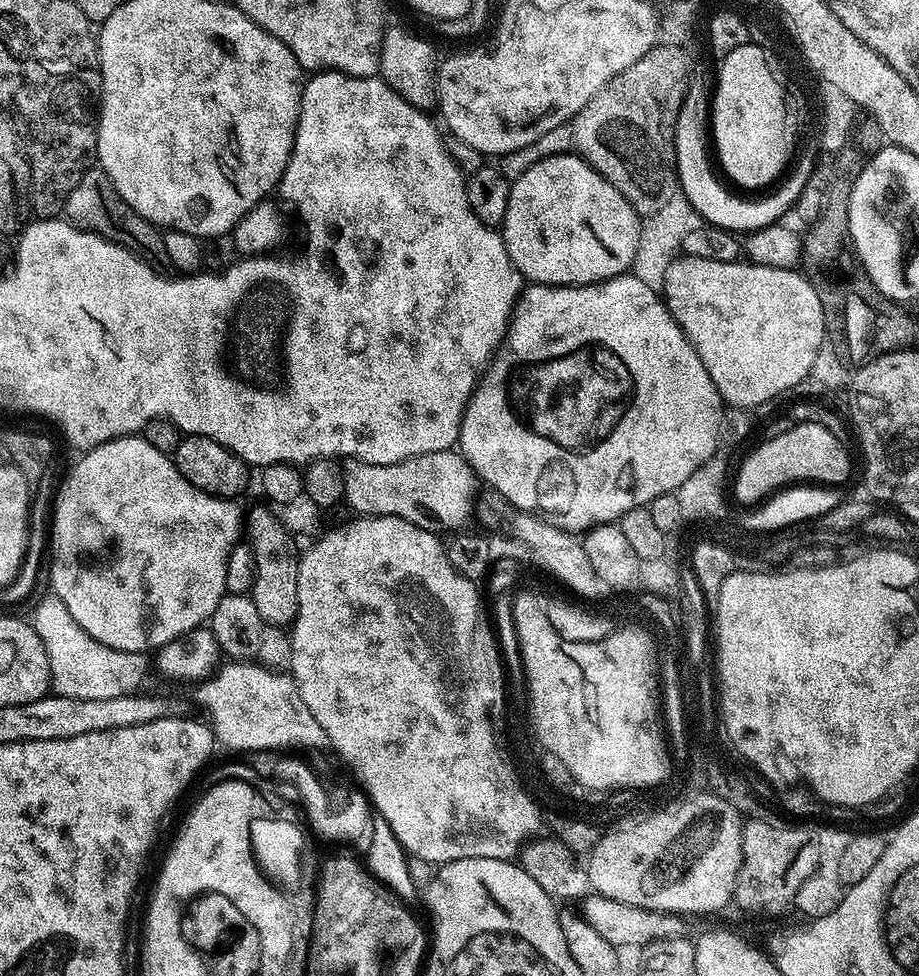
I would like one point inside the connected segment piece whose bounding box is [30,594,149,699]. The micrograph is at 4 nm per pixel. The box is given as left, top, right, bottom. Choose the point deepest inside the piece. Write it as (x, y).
(82, 667)

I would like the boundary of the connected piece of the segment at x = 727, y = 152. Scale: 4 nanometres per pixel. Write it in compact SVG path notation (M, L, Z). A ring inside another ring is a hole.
M746 44L738 46L738 50L730 50L730 54L726 54L718 64L718 69L720 77L716 80L716 88L714 84L710 108L712 104L712 136L716 139L720 164L734 183L744 188L767 189L785 171L784 159L790 154L783 142L783 120L786 115L784 92L771 73L768 55L756 44Z

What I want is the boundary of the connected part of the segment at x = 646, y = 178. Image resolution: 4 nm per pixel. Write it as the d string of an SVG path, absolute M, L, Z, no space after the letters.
M678 46L669 48L653 47L634 66L626 66L622 74L618 74L602 89L577 116L573 116L570 123L574 130L575 151L581 160L584 160L641 217L655 216L657 212L665 211L675 196L678 196L678 173L676 170L676 123L678 114L682 110L684 95L688 89L690 71L694 68L689 56L682 54Z

